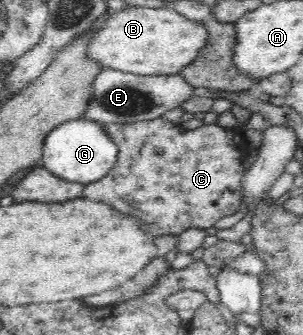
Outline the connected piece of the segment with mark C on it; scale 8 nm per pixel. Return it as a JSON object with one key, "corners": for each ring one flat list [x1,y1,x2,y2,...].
{"corners":[[150,117,148,120,135,121,132,123,102,123,106,134,110,136,110,139,118,146,118,159,114,164,114,167,102,179,93,181,86,184,83,189,83,195,86,199,94,199,94,201,104,201,104,203,110,203,114,209,126,213,128,216,134,216,136,220,140,220,142,224,146,224,147,231,151,231,155,237,167,236,167,235,180,235,184,231,190,231,190,229,200,229,202,231,212,227,219,219,226,217,226,215,232,215,240,209,241,197,242,197,242,182,245,171,247,170,250,159,254,156,253,145,248,144,246,137,240,128,237,129,225,129,218,124,218,121,197,127,193,130,183,130,180,125,176,125,162,117]]}

